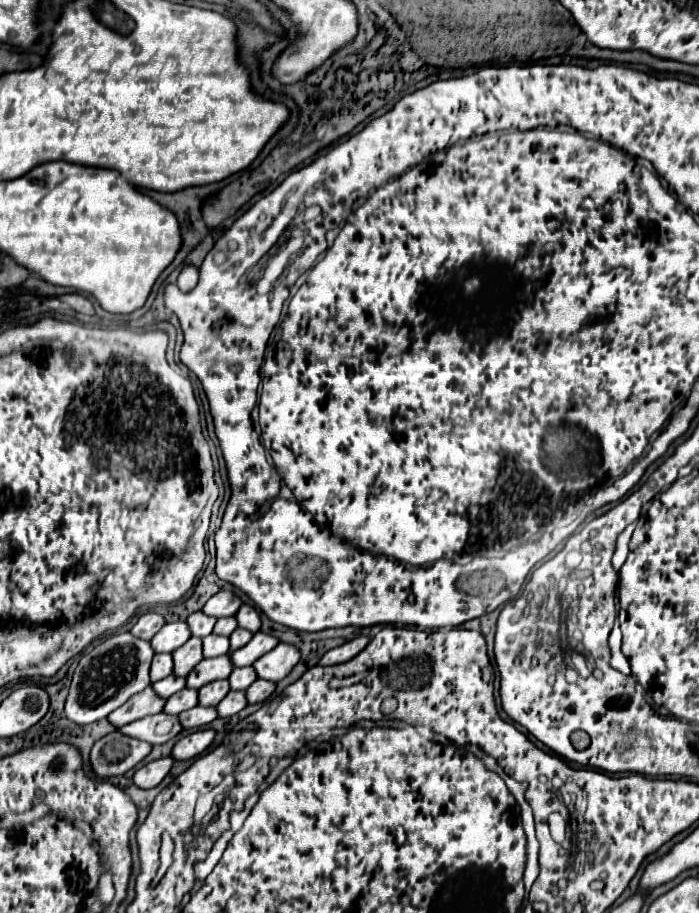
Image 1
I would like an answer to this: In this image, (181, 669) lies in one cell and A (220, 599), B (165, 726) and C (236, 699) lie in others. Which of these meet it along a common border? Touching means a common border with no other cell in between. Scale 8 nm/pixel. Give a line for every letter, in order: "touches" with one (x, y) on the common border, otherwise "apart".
A: apart
B: apart
C: apart

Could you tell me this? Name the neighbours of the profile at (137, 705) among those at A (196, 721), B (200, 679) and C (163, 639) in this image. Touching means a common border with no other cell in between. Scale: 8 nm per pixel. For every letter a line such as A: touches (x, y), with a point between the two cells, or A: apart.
A: apart
B: apart
C: apart

